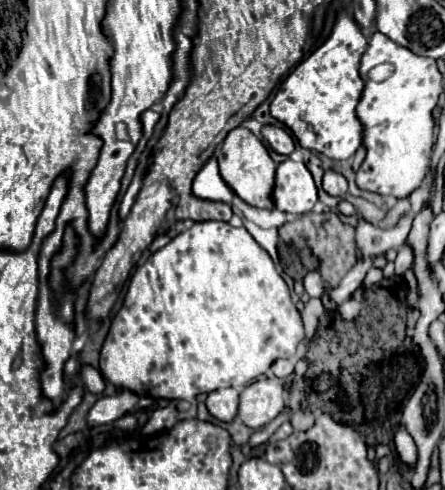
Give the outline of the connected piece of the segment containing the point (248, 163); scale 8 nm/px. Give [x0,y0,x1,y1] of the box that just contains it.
[216,127,276,209]

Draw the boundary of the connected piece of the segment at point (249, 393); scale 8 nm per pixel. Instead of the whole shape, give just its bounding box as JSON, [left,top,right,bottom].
[238,379,284,429]

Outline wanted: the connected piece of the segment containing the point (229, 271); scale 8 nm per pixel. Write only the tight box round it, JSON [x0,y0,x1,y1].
[99,221,304,399]

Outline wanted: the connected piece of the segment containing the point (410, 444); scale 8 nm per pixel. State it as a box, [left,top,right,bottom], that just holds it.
[394,429,416,467]

